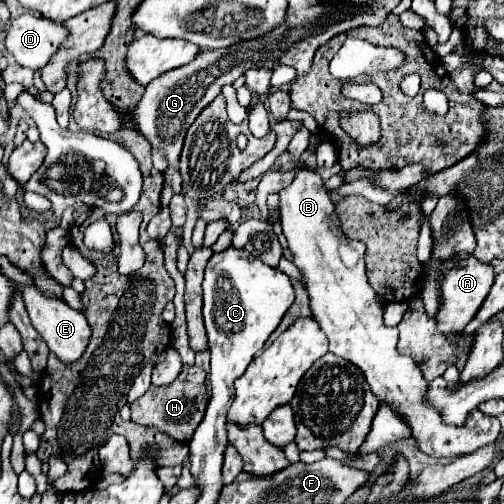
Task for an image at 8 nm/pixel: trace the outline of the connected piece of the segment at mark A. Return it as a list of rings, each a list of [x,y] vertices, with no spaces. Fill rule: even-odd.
[[[474,255],[456,261],[456,265],[446,273],[442,281],[442,307],[440,313],[436,315],[440,331],[442,333],[462,333],[464,325],[474,317],[476,309],[480,307],[480,301],[488,295],[488,289],[492,287],[494,281],[494,267],[490,263],[482,263]]]

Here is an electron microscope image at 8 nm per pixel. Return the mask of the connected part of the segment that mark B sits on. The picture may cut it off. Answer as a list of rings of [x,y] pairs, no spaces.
[[[300,169],[294,181],[280,191],[280,207],[282,231],[288,251],[292,253],[292,263],[300,269],[302,283],[310,297],[312,317],[328,337],[330,351],[344,357],[346,361],[352,361],[364,371],[372,393],[376,393],[380,401],[390,403],[402,413],[402,417],[408,419],[412,435],[424,453],[434,457],[454,457],[468,455],[484,445],[494,443],[500,433],[500,421],[496,417],[488,417],[474,409],[464,425],[444,425],[440,413],[424,403],[422,393],[428,383],[412,357],[400,355],[396,351],[398,329],[384,323],[382,315],[386,311],[386,303],[380,301],[380,295],[366,281],[366,245],[362,241],[344,237],[334,203],[324,189],[320,175]]]

